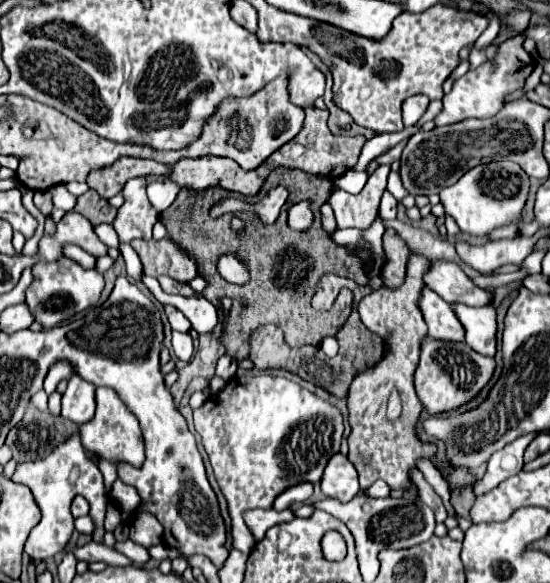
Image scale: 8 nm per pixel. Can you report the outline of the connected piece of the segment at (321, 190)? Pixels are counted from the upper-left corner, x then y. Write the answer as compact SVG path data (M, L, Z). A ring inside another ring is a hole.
M278 167L266 177L262 191L258 193L258 197L254 201L262 199L276 185L286 185L290 191L290 197L284 203L282 213L274 225L264 225L252 213L226 213L218 219L212 219L208 215L210 207L216 201L230 197L230 193L224 191L222 187L208 187L202 191L184 187L184 191L178 193L176 201L166 211L160 213L160 221L166 225L172 241L176 241L188 253L196 255L198 273L204 275L210 283L202 295L214 305L220 305L220 299L224 295L234 301L230 315L222 323L222 327L224 327L222 345L228 349L228 353L234 359L248 357L248 335L258 325L266 325L266 323L278 325L284 331L286 343L290 347L292 345L294 347L300 347L300 345L316 345L318 347L322 343L324 335L336 335L338 329L344 325L344 321L350 315L352 291L340 293L330 311L316 311L310 305L310 299L312 299L314 283L318 283L322 273L334 273L334 275L340 275L346 279L354 279L358 283L368 283L364 265L354 255L354 249L340 247L340 245L332 243L330 235L320 225L320 205L328 201L328 195L334 189L332 181L328 177L310 175L300 169ZM298 201L310 201L310 207L314 213L314 223L306 231L292 231L288 227L288 209ZM232 217L240 217L244 221L244 229L240 233L234 233L234 229L230 227ZM222 255L238 255L244 261L244 265L248 267L248 273L250 273L250 281L246 285L232 285L220 277L216 263Z

